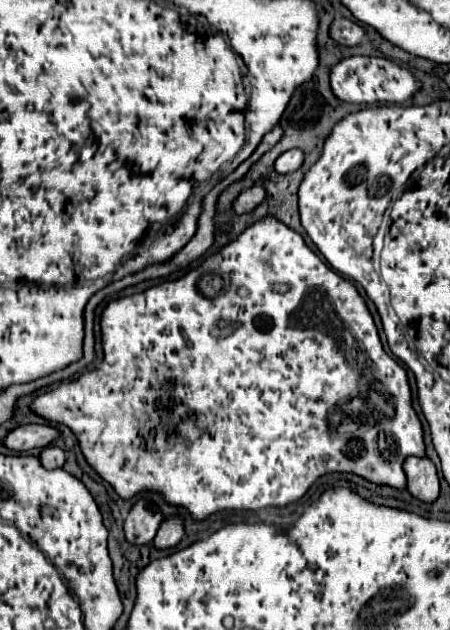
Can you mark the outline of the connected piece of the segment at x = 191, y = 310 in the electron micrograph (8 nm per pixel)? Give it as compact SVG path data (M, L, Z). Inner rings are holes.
M267 217L265 221L257 221L253 227L245 229L235 241L225 245L219 253L205 259L197 269L189 271L185 277L177 281L167 281L161 285L155 285L143 293L123 297L117 301L111 301L103 315L101 315L101 331L103 331L104 359L101 365L95 369L86 371L75 378L71 383L65 383L49 393L43 393L33 401L33 411L41 417L67 425L79 439L81 451L89 465L105 479L109 481L115 491L129 499L137 493L147 491L161 491L167 499L167 503L183 505L191 511L195 519L205 519L207 515L221 511L221 509L263 509L263 507L283 507L299 497L305 495L311 483L315 483L317 477L331 473L331 471L347 471L363 475L369 481L391 485L397 489L405 489L405 473L403 473L403 461L409 455L423 457L425 455L425 443L423 443L423 427L421 421L411 405L411 389L407 383L405 369L391 359L379 341L377 327L373 323L373 317L369 309L365 307L363 299L359 297L357 289L337 275L333 269L329 269L303 241L303 237L277 219ZM239 289L249 289L249 297L239 297ZM169 379L175 387L163 389L163 381ZM161 401L163 407L157 407L155 403ZM187 411L193 425L201 431L207 431L196 442L189 439L181 439L173 431L173 415ZM149 433L155 439L143 435Z

